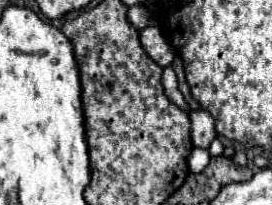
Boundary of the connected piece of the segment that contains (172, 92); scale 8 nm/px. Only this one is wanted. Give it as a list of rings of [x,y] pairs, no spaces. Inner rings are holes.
[[[167,66],[165,70],[163,70],[163,88],[165,88],[165,94],[181,108],[181,110],[185,110],[185,112],[189,112],[191,108],[189,108],[189,104],[185,102],[185,98],[183,98],[183,94],[181,94],[181,90],[179,90],[179,82],[177,82],[177,76],[175,76],[175,72],[173,72],[173,68],[171,66]]]

